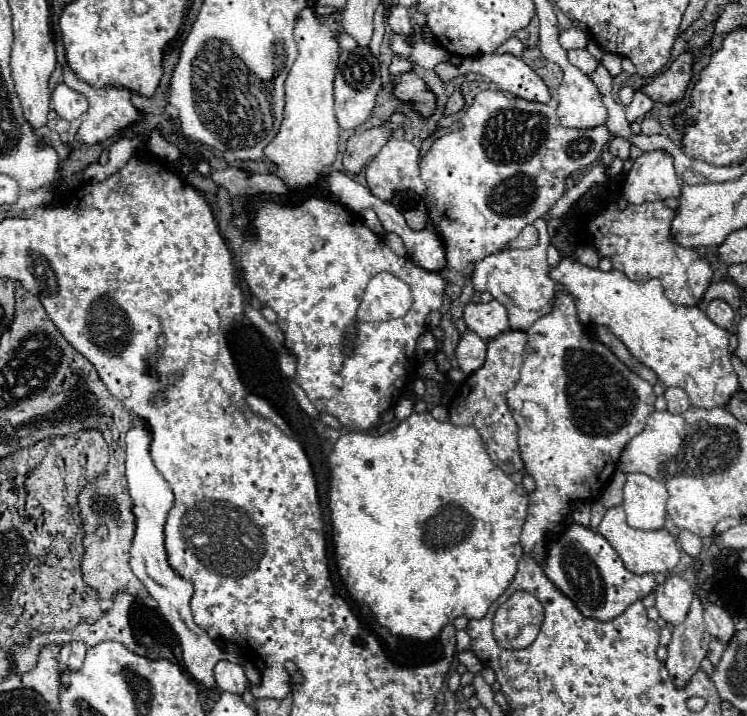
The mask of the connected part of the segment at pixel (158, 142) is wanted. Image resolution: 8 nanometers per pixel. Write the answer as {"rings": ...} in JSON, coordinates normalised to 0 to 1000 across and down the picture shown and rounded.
{"rings":[[[205,182],[205,184],[202,184],[197,204],[199,204],[199,209],[202,209],[205,215],[210,215],[213,221],[218,221],[218,223],[224,223],[224,226],[234,226],[234,223],[242,221],[240,207],[232,204],[232,201],[226,201],[224,196],[218,196],[218,190],[213,187],[213,182]]]}

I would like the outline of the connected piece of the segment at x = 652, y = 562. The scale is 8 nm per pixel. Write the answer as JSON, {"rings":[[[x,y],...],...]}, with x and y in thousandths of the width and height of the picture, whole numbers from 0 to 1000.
{"rings":[[[821,707],[813,712],[807,729],[802,732],[802,746],[807,746],[813,751],[813,757],[818,757],[818,763],[823,765],[823,771],[829,774],[829,779],[834,782],[834,788],[839,791],[839,796],[845,796],[847,802],[880,802],[880,799],[896,799],[906,791],[909,779],[906,779],[906,760],[904,751],[888,737],[888,740],[874,740],[874,743],[861,743],[861,740],[850,740],[837,729],[837,715],[831,707]]]}

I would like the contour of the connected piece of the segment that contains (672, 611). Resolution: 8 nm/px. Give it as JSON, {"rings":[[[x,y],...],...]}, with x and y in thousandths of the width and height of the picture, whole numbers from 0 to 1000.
{"rings":[[[896,804],[890,816],[882,816],[877,821],[877,830],[880,830],[877,846],[885,863],[901,874],[920,863],[920,852],[930,832],[922,813],[917,813],[912,804]]]}

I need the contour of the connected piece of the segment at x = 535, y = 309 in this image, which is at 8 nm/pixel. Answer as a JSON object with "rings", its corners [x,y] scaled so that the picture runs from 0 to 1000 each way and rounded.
{"rings":[[[722,304],[716,310],[716,318],[722,321],[722,341],[708,349],[671,349],[663,355],[655,355],[644,366],[639,366],[631,394],[639,408],[657,408],[663,419],[668,419],[679,436],[681,450],[687,461],[708,461],[711,453],[738,436],[740,425],[738,416],[743,411],[743,394],[735,388],[735,366],[732,366],[732,344],[735,344],[735,327],[732,327],[732,307]]]}

